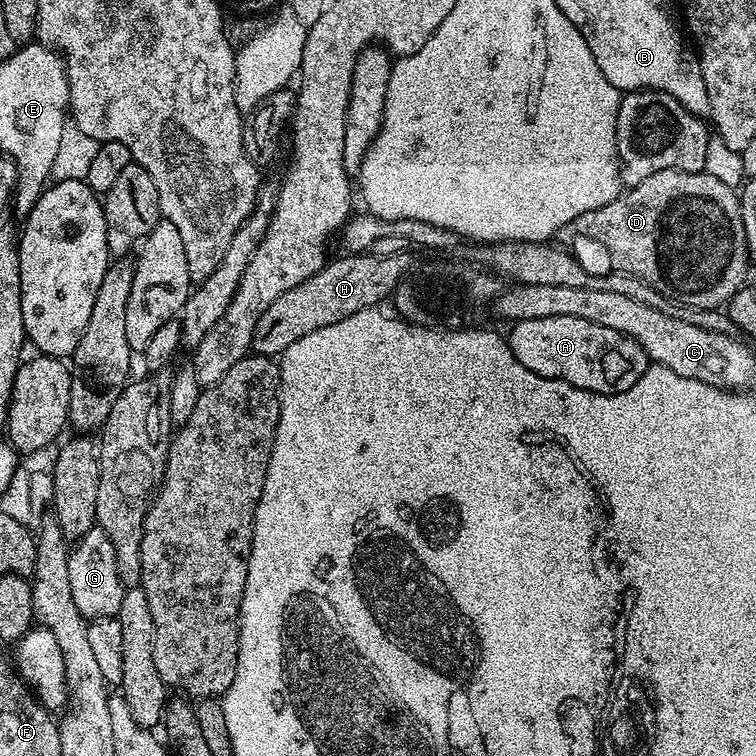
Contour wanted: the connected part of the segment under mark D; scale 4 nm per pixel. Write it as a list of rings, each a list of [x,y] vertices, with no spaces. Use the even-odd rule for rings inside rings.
[[[667,168],[650,174],[642,182],[621,191],[606,206],[590,210],[574,222],[577,233],[594,238],[606,246],[613,269],[646,282],[662,295],[688,304],[691,308],[719,309],[729,298],[745,287],[744,275],[748,272],[748,243],[740,213],[740,197],[726,182],[718,182],[707,170],[681,172]]]

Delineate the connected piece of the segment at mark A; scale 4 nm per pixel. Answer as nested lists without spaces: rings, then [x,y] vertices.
[[[551,316],[537,320],[518,320],[506,332],[506,339],[514,358],[526,366],[526,370],[534,370],[534,374],[542,374],[542,378],[565,380],[587,392],[611,394],[630,390],[638,378],[649,366],[647,354],[638,342],[634,342],[626,334],[618,330],[610,330],[610,326],[598,326],[598,322],[586,322],[586,318],[570,318],[569,316]]]

